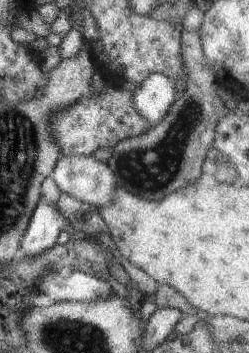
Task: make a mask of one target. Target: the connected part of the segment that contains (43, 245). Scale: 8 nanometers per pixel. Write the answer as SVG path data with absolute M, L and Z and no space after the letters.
M39 202L32 214L25 236L21 240L18 257L35 258L35 254L49 250L57 243L59 232L69 227L57 204Z

